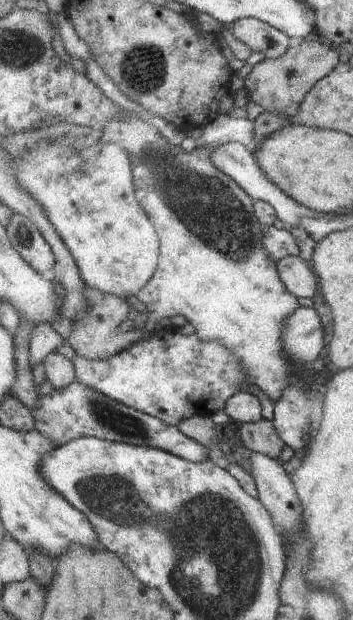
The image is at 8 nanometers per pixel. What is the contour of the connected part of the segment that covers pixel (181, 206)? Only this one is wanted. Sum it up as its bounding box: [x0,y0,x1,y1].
[100,108,316,404]

